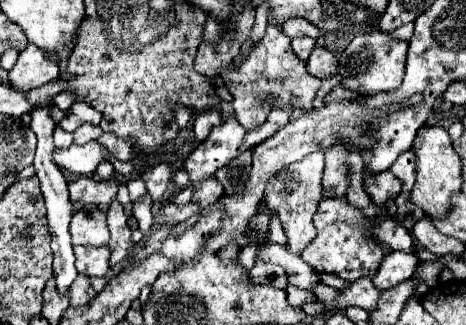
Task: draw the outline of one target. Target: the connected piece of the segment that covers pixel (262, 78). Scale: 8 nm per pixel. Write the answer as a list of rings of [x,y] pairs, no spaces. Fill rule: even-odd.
[[[268,24],[264,38],[254,44],[244,62],[230,64],[228,68],[224,68],[224,72],[220,72],[220,78],[234,96],[232,108],[236,110],[236,118],[240,120],[240,124],[244,124],[244,128],[254,128],[266,120],[268,106],[262,102],[262,98],[276,96],[280,98],[278,104],[282,106],[292,104],[294,108],[312,110],[312,100],[316,96],[316,90],[320,88],[320,80],[316,80],[308,72],[306,62],[292,52],[290,38],[284,36],[284,32],[276,24]]]

